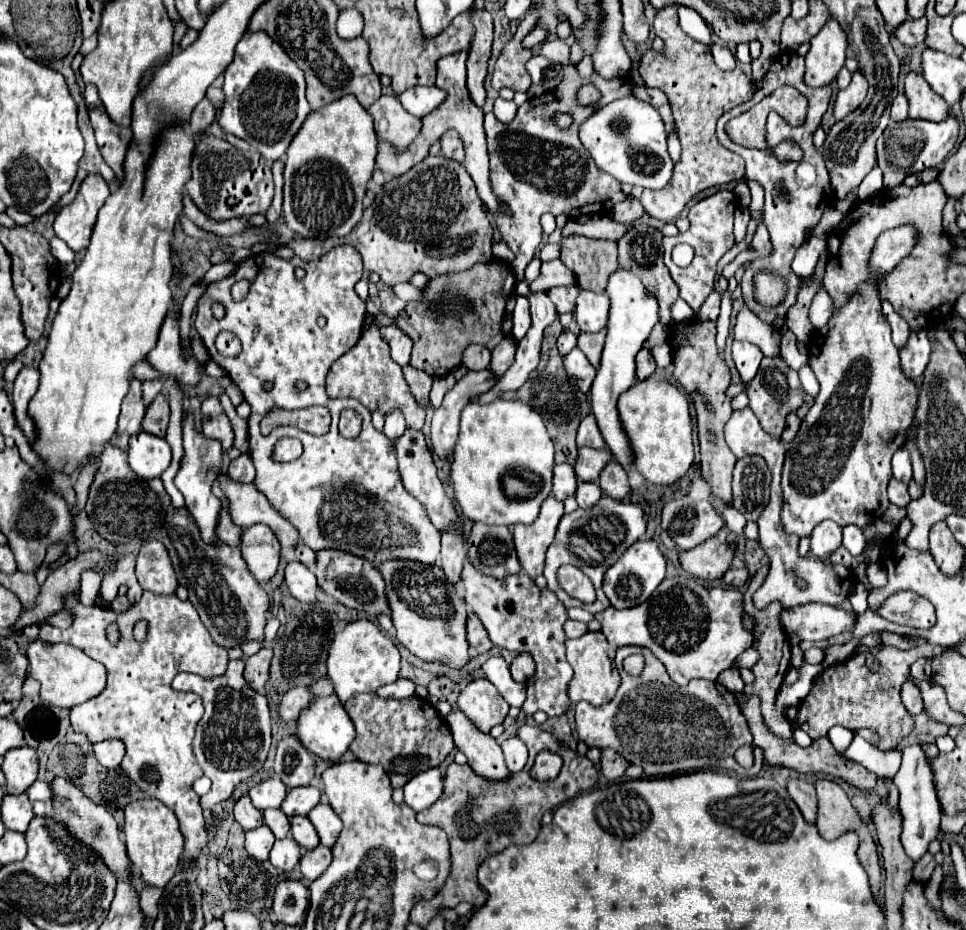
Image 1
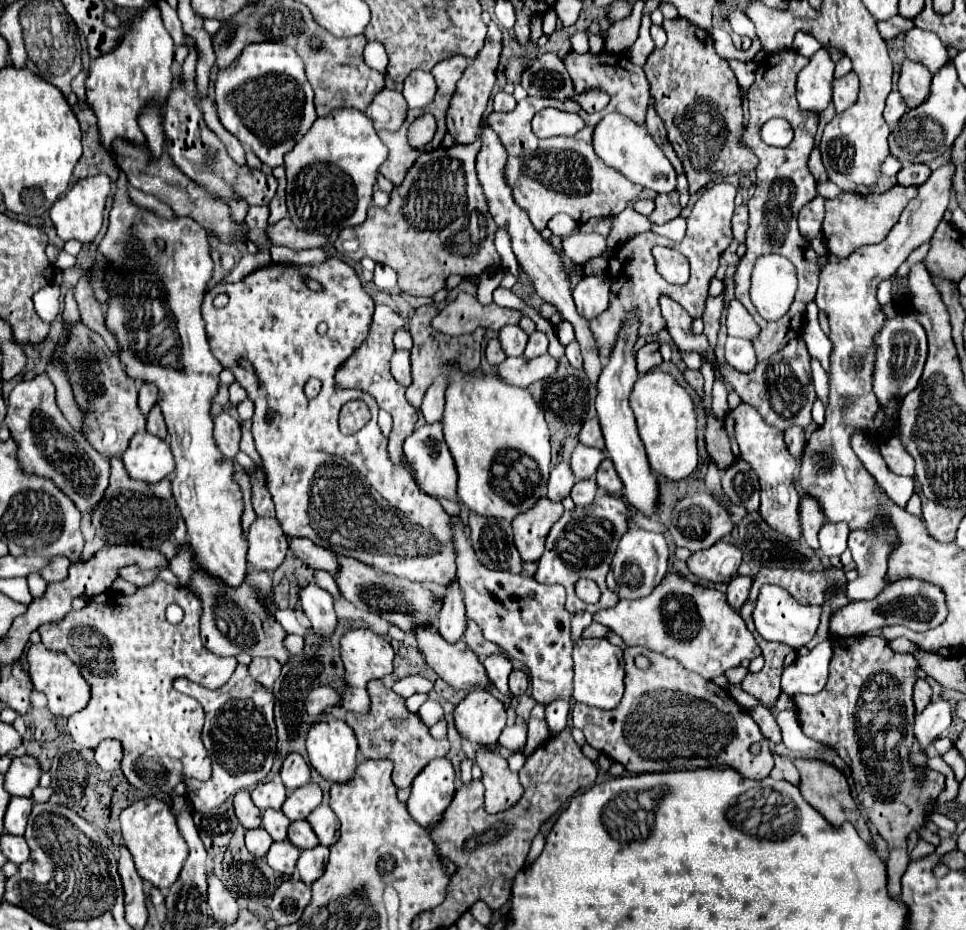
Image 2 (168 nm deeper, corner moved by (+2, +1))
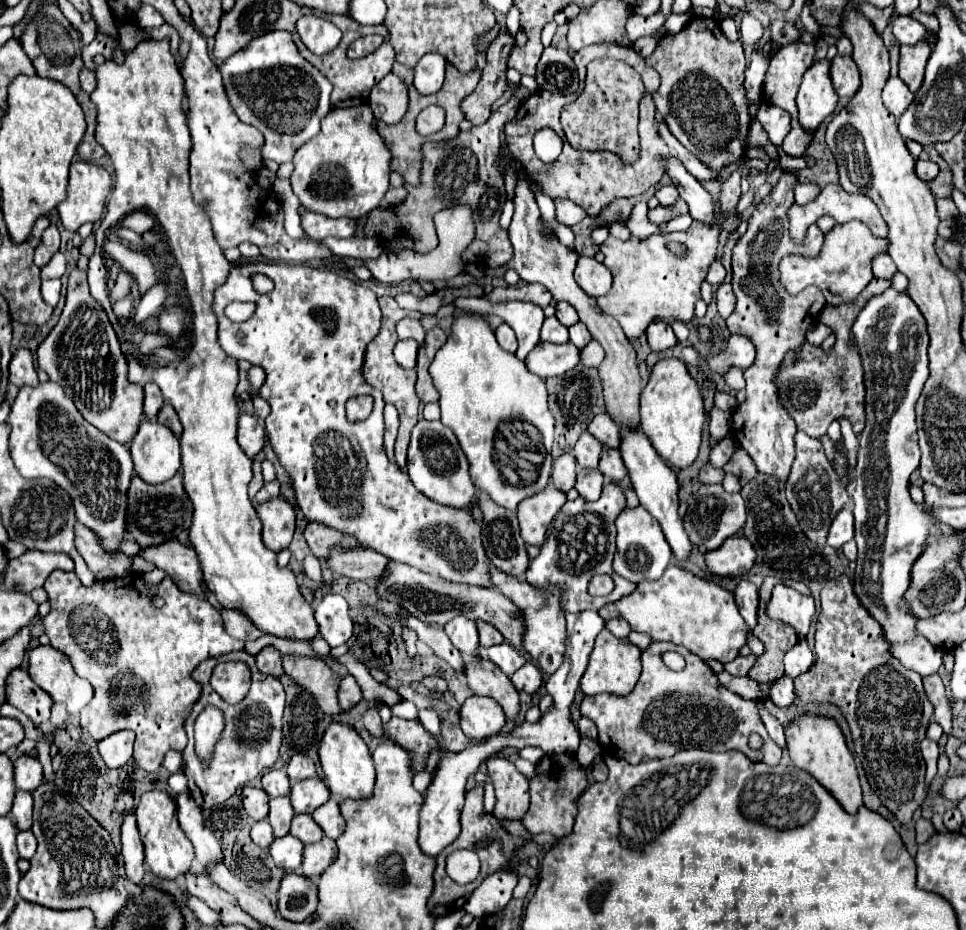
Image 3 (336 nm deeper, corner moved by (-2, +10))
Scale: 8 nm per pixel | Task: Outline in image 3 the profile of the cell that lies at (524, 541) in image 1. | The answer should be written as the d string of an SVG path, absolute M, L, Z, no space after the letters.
M552 484L540 490L540 494L534 494L532 498L520 502L518 520L520 520L520 534L526 544L542 546L546 536L546 524L552 522L552 518L558 514L564 502L566 494L556 490Z

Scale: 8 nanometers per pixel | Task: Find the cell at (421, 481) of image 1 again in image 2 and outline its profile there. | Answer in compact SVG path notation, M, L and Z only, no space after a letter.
M452 517L458 583L464 591L466 615L478 623L484 637L500 645L508 657L524 661L532 677L532 697L546 705L572 697L572 641L570 613L564 609L564 587L540 585L532 577L486 569L466 539L460 517Z

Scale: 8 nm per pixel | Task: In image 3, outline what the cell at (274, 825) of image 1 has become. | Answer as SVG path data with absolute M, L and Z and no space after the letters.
M272 798L270 800L270 812L268 812L268 822L274 828L274 836L282 838L290 830L290 822L294 818L294 810L290 806L290 798Z

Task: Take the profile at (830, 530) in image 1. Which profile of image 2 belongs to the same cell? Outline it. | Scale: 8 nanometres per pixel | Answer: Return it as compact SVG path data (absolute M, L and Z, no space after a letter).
M824 523L824 527L820 529L820 551L826 557L834 557L834 555L842 555L846 551L846 541L848 541L848 525L846 523Z

